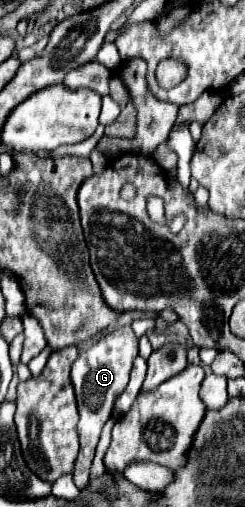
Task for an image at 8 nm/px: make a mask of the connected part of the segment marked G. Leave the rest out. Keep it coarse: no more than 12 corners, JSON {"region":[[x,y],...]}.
{"region":[[124,325],[82,349],[74,483],[90,483],[100,431],[128,385],[138,339]]}

